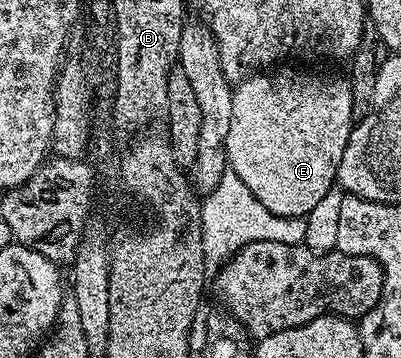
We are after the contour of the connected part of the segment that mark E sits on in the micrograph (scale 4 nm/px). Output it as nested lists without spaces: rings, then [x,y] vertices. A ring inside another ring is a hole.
[[[283,71],[280,75],[251,73],[234,88],[233,121],[227,138],[227,166],[269,209],[269,213],[286,219],[301,219],[328,198],[336,186],[341,153],[351,136],[357,112],[350,82],[343,79],[322,79],[319,75],[302,75],[299,71]]]

